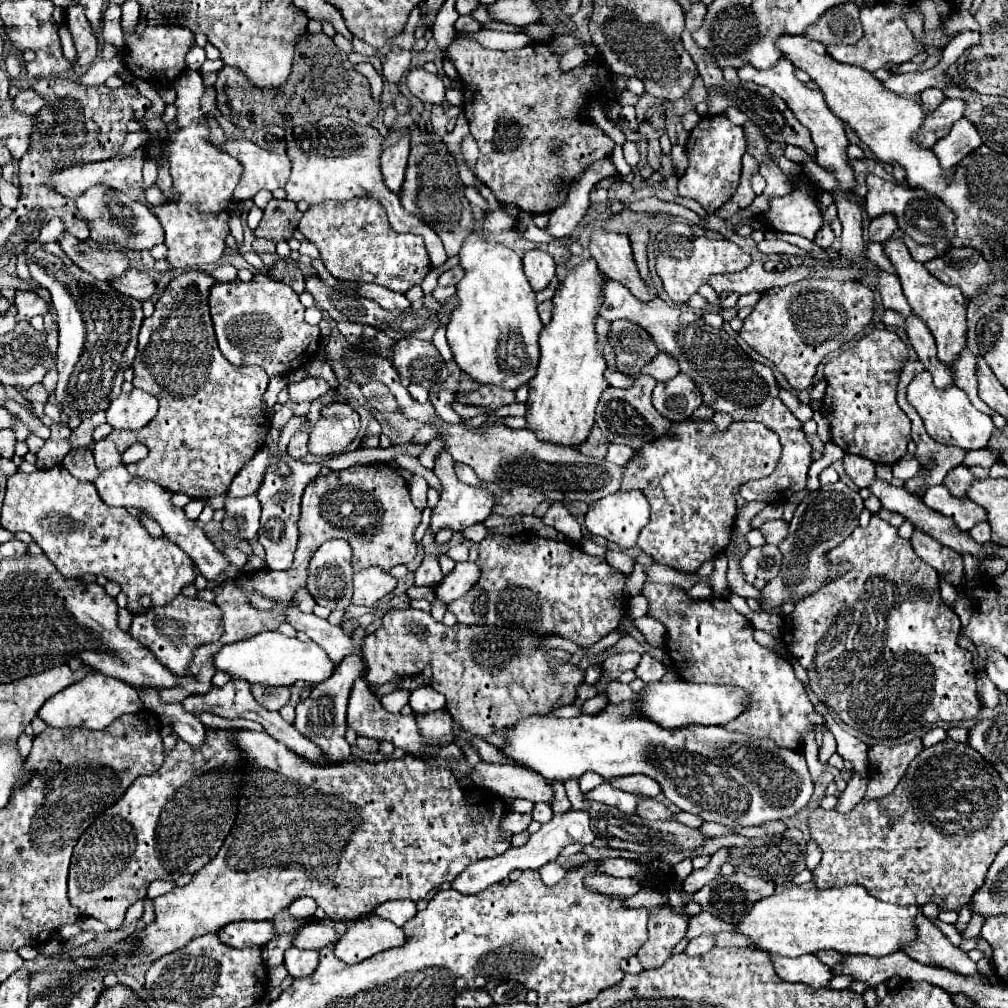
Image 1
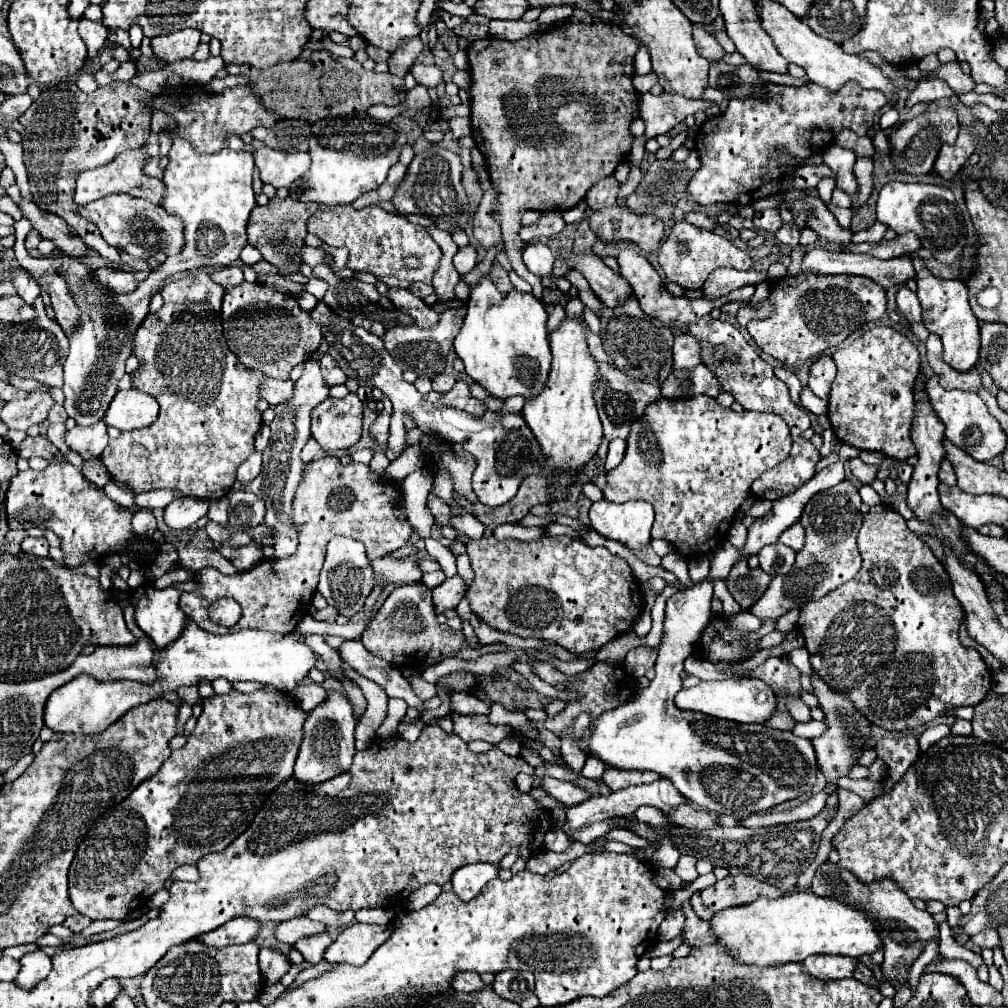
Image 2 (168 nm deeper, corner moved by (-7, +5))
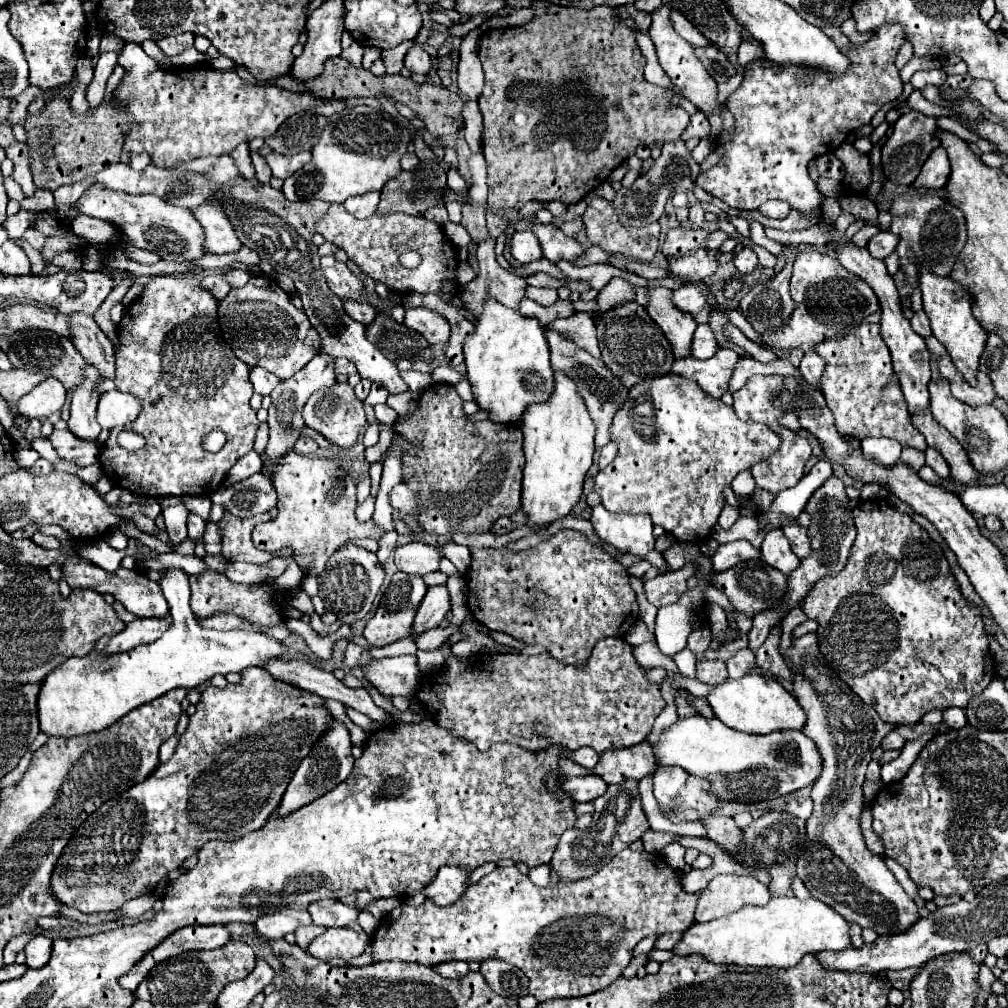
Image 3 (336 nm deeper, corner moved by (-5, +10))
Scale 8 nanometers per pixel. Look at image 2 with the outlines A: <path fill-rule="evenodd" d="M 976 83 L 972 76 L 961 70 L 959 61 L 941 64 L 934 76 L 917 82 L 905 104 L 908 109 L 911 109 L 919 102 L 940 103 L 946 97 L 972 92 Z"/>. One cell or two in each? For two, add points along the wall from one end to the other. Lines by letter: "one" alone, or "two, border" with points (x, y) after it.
A: two, border (934, 76), (940, 77), (955, 94)

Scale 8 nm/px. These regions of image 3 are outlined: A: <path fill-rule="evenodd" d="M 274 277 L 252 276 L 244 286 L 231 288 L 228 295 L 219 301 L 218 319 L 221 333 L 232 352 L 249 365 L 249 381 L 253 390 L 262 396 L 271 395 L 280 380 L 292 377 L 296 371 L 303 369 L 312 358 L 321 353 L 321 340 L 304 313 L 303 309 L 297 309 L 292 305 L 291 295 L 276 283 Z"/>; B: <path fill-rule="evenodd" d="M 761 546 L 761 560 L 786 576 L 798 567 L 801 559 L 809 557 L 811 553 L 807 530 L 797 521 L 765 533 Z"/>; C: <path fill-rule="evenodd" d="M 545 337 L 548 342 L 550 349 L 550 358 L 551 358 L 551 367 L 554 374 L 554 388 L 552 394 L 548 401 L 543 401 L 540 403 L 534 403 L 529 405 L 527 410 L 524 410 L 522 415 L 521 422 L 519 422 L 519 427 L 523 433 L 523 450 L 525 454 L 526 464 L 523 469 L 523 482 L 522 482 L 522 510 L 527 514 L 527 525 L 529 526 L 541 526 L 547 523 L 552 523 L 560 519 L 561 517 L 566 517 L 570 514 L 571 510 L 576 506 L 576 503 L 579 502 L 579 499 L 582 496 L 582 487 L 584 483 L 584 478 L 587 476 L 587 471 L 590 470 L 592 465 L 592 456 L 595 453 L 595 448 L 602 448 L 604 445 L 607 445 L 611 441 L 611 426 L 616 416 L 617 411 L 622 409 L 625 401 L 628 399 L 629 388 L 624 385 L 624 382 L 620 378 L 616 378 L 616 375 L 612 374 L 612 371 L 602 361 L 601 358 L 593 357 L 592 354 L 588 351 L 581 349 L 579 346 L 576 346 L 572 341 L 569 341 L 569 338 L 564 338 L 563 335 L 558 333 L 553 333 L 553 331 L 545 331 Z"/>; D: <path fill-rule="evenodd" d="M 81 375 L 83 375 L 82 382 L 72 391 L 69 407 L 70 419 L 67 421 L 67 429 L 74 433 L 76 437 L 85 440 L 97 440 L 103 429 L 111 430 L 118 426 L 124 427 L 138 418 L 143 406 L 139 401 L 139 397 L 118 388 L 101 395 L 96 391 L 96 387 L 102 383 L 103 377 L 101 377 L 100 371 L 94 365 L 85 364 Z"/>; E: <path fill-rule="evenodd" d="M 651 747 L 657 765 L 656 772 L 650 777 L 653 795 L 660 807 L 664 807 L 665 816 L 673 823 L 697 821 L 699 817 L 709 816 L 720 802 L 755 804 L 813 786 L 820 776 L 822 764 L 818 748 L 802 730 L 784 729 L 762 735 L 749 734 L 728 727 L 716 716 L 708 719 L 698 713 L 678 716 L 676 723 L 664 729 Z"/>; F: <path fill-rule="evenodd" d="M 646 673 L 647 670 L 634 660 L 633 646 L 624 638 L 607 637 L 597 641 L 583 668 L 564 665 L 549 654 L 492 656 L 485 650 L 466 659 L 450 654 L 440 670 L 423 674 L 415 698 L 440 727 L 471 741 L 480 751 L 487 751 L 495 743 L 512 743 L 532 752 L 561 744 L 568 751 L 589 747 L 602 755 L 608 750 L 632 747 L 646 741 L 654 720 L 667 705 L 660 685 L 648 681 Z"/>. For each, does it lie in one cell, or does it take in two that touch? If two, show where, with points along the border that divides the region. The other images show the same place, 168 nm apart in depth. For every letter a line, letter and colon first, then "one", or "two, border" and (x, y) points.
A: two, border (251, 368), (253, 366), (261, 366), (273, 372), (280, 379)
B: two, border (781, 528), (789, 547), (800, 559)
C: two, border (553, 370), (565, 373), (575, 383), (596, 427), (595, 447)
D: two, border (101, 395), (96, 405), (95, 418), (103, 428)
E: two, border (657, 766), (677, 765), (693, 776), (705, 780), (708, 783), (708, 789), (719, 802)
F: one

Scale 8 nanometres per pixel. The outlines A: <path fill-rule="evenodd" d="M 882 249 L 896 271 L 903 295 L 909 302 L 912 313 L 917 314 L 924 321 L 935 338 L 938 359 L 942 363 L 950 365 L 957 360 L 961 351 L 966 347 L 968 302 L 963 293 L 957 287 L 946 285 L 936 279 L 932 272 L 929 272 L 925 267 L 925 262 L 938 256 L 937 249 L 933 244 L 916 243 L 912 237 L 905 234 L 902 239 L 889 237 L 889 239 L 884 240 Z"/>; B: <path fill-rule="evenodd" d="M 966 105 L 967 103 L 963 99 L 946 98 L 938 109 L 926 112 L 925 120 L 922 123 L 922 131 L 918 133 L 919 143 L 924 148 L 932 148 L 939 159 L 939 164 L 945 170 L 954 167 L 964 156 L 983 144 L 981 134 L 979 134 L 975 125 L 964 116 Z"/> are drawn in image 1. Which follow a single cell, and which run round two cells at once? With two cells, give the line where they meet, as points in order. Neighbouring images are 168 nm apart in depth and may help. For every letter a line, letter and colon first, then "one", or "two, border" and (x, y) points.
A: two, border (902, 239), (908, 252), (916, 260), (923, 263)
B: two, border (964, 116), (961, 116), (950, 127), (947, 134), (931, 147)

